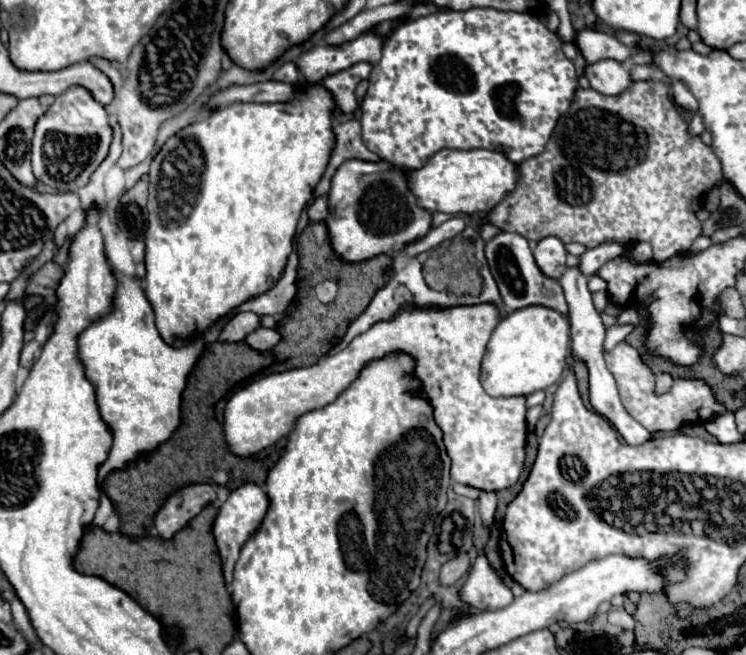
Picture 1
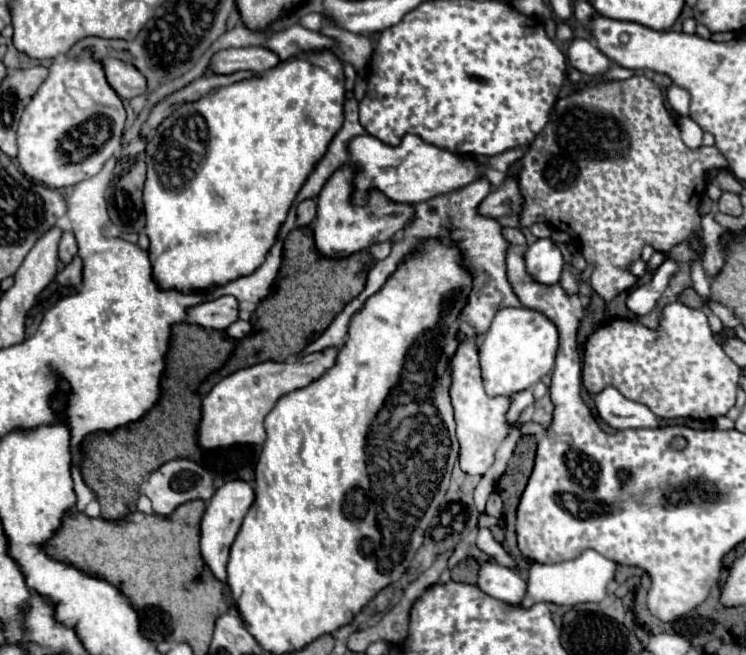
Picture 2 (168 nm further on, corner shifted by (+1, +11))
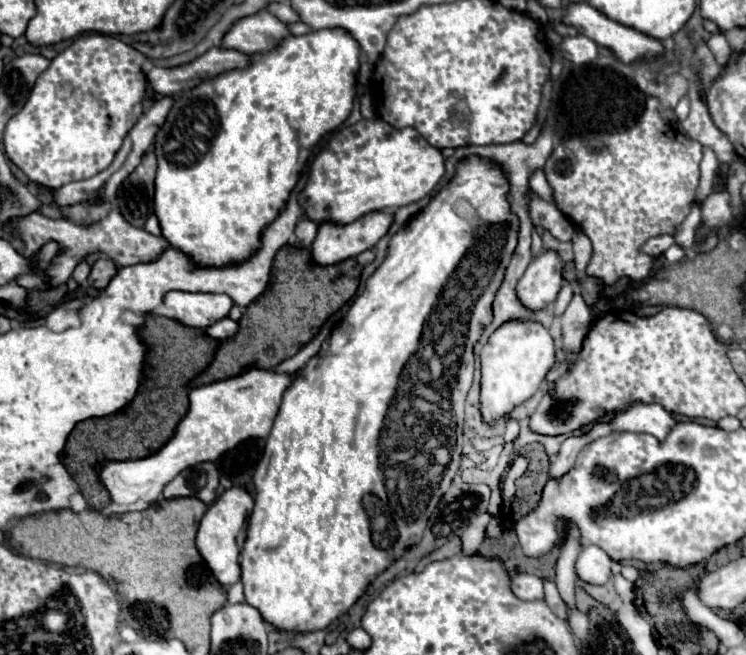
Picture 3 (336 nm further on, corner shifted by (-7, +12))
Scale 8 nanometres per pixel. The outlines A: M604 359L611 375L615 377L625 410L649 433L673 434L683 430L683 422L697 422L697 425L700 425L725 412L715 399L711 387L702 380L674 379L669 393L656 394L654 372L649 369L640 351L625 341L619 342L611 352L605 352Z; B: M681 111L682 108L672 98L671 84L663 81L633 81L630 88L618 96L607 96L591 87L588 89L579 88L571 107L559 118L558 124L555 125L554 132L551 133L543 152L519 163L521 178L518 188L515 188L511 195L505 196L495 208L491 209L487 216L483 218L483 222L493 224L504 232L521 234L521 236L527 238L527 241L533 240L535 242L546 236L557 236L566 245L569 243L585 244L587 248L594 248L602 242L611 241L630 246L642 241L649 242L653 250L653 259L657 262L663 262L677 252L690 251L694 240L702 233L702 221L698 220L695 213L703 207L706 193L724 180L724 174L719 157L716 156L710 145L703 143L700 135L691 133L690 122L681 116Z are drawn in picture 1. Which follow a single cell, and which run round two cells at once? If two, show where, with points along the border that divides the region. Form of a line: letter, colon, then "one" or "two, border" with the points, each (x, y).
A: one
B: one

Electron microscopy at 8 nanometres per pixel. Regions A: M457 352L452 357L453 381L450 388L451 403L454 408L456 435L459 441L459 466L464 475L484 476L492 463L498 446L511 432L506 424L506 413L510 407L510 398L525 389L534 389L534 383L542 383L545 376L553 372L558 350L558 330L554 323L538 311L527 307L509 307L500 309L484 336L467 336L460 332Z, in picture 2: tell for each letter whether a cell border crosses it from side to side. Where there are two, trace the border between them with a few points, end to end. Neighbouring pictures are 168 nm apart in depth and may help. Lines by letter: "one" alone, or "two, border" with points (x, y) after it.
A: two, border (480, 337), (476, 349), (483, 389), (490, 396), (503, 395), (508, 397)

